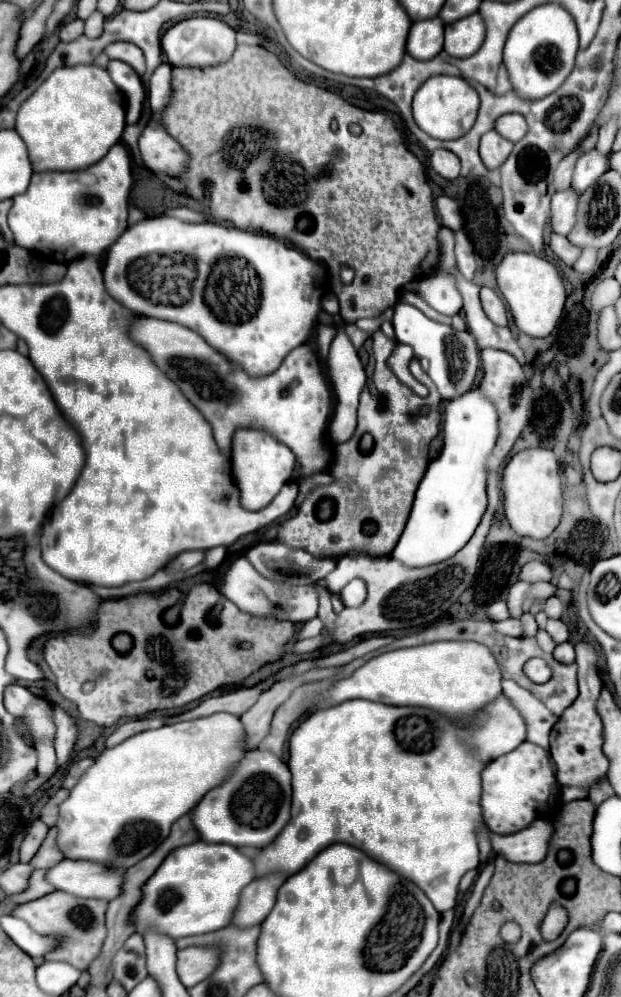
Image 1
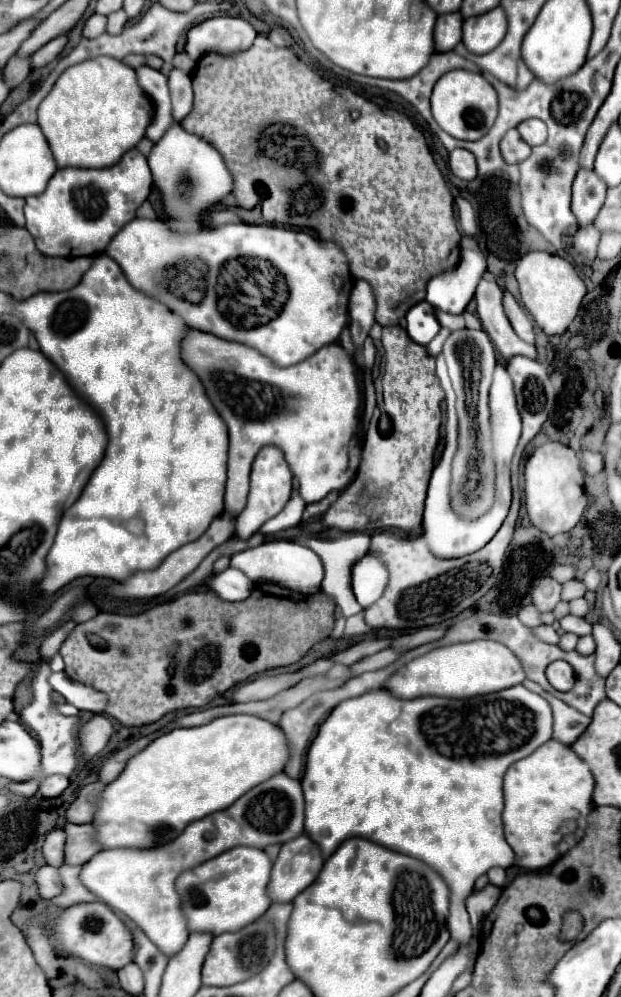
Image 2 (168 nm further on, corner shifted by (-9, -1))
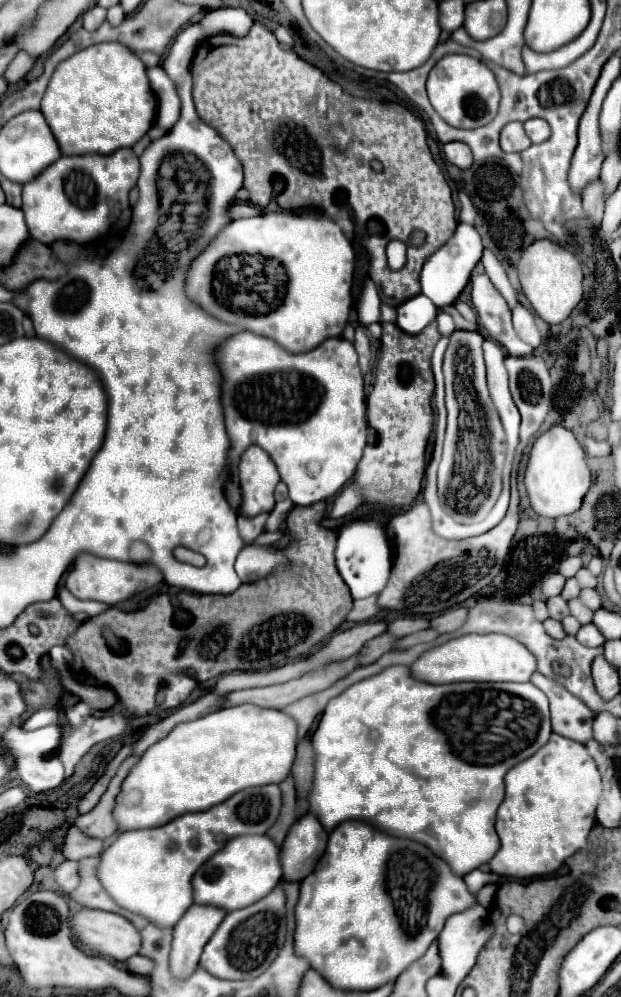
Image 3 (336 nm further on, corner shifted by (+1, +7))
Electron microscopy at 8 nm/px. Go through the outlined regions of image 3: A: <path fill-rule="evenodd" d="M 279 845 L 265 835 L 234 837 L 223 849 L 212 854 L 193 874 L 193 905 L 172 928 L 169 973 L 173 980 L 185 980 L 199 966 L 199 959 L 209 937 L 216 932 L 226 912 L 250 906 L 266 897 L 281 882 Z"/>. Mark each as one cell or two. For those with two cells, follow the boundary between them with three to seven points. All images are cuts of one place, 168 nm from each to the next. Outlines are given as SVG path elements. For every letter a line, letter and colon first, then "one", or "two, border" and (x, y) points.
A: two, border (193, 904), (210, 905), (226, 911)

